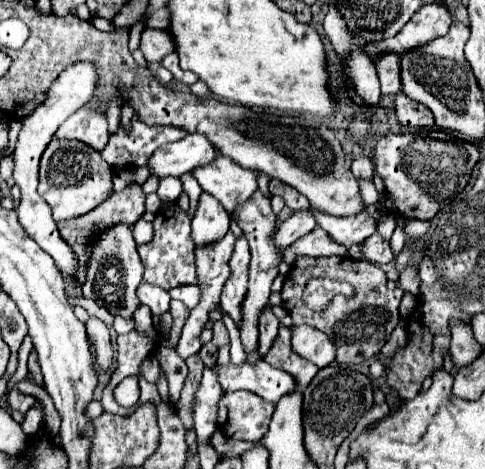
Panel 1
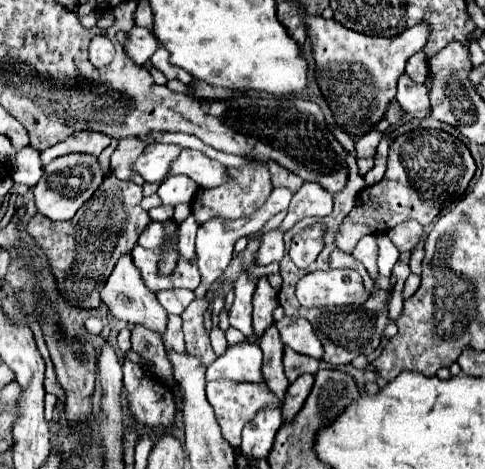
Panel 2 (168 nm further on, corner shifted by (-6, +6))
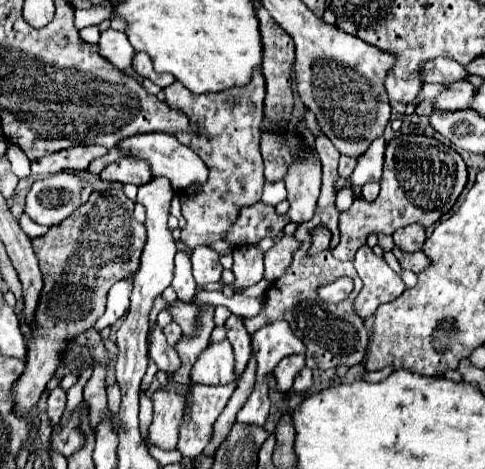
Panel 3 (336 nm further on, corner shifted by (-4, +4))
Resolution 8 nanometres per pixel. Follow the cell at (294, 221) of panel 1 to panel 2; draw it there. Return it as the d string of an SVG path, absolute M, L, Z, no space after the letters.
M280 228L270 230L264 234L262 242L260 242L260 250L256 252L254 260L258 262L258 266L266 266L270 262L280 262L286 254L284 250L284 234Z

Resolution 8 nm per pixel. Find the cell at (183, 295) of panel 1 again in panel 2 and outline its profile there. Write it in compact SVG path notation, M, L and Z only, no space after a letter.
M274 188L270 198L266 200L266 204L252 216L246 216L246 218L238 218L238 220L228 220L228 218L212 218L208 222L204 222L200 228L198 228L198 236L196 236L196 256L198 256L198 268L200 268L201 282L195 290L195 296L202 298L206 294L206 290L222 276L222 272L226 270L226 266L230 264L232 260L232 254L234 254L234 242L240 238L240 236L250 236L254 232L258 232L272 216L276 216L278 212L286 210L288 204L290 204L290 198L292 198L292 192L286 190L286 188Z

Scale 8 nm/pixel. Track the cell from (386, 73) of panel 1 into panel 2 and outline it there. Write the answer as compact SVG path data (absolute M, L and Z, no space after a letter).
M418 52L414 54L408 62L406 62L406 76L412 80L412 82L418 82L418 84L424 84L426 78L428 78L428 66L426 66L426 54L424 52Z

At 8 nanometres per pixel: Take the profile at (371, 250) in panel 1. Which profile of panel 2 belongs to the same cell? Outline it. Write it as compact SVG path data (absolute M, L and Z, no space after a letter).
M408 220L408 222L402 222L398 226L394 226L392 230L386 232L388 238L392 240L392 244L400 250L400 252L410 252L416 248L416 244L420 242L420 236L422 236L422 226L414 220Z

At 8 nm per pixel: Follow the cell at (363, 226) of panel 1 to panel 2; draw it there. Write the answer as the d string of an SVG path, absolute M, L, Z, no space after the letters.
M304 182L304 186L294 194L288 214L280 224L280 230L290 230L298 220L306 216L328 216L332 212L332 196L314 182Z

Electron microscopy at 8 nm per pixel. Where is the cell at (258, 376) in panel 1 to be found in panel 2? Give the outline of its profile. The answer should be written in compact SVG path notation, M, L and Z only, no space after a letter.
M240 342L228 346L226 354L216 358L206 370L206 380L234 380L234 382L266 382L262 378L262 350L256 342Z

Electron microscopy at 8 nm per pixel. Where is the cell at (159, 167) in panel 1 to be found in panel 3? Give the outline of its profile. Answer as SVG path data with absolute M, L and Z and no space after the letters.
M118 158L116 162L108 164L100 174L100 180L106 182L120 182L120 184L146 184L152 174L144 160L130 160L130 158Z

